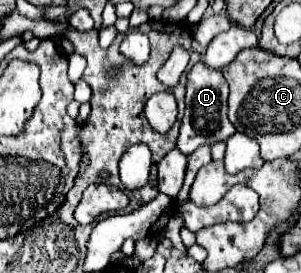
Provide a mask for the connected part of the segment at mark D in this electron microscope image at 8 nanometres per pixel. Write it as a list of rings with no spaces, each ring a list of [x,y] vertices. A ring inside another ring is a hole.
[[[198,61],[188,71],[188,83],[186,83],[186,113],[182,119],[180,135],[178,135],[178,151],[184,155],[190,155],[200,145],[208,143],[214,145],[218,141],[226,141],[236,129],[228,119],[228,85],[222,77],[222,71],[206,67],[202,61]]]

